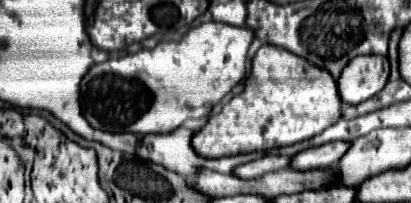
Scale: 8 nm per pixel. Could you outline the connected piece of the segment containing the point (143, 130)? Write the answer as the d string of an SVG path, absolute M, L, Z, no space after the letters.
M209 21L209 23L201 23L197 27L191 27L181 41L161 41L157 43L153 49L141 49L137 53L131 55L123 55L123 57L115 57L115 59L107 59L105 63L97 63L93 65L87 75L81 81L81 109L83 109L83 117L89 121L91 127L101 129L101 131L127 131L127 133L139 133L139 135L149 135L149 133L171 133L177 127L183 125L185 119L199 119L199 117L207 117L209 111L227 95L231 93L231 89L243 79L245 75L245 57L247 57L247 49L253 41L253 31L249 31L247 27L231 27L227 23L219 23L219 21Z

